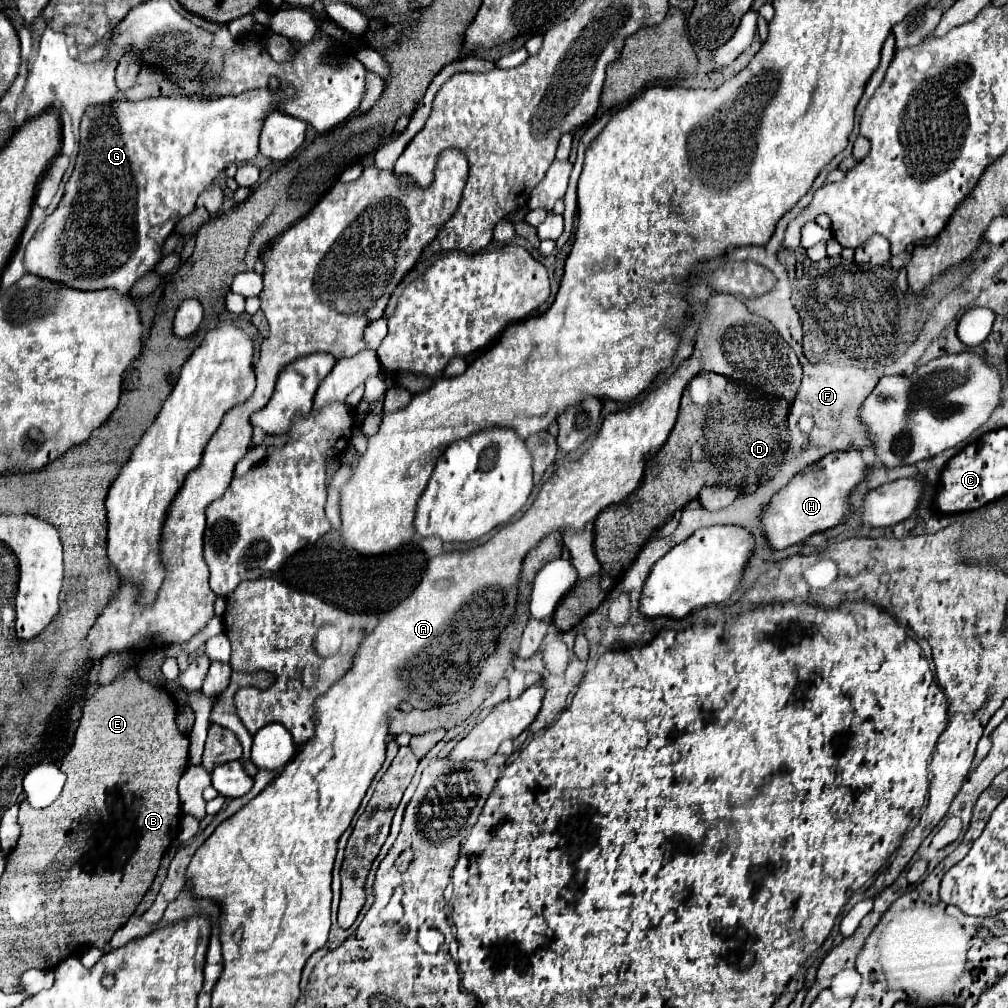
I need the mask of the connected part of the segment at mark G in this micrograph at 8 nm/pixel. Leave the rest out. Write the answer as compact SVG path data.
M292 88L278 90L276 94L272 94L270 90L248 90L244 94L224 96L220 100L194 100L194 98L170 98L170 96L162 96L162 98L146 98L146 100L140 100L140 102L112 100L108 104L90 106L84 112L84 118L82 118L80 150L78 150L74 172L72 172L70 180L66 182L64 196L62 196L58 208L40 224L40 228L36 230L36 234L32 236L32 240L26 246L26 252L24 252L24 268L26 268L26 272L34 274L38 278L60 282L60 284L64 284L68 288L76 288L76 290L104 290L104 288L112 288L118 294L128 294L130 288L134 286L134 282L138 278L142 278L144 274L148 274L150 270L154 270L154 264L158 264L162 260L162 247L165 240L173 233L176 222L182 216L186 216L186 214L190 214L194 210L198 194L212 180L216 180L216 176L228 164L232 164L232 162L244 164L244 162L250 162L258 154L258 136L260 136L260 126L262 126L262 118L266 114L266 110L270 106L276 108L278 102L282 98L288 98L288 96L294 96Z

